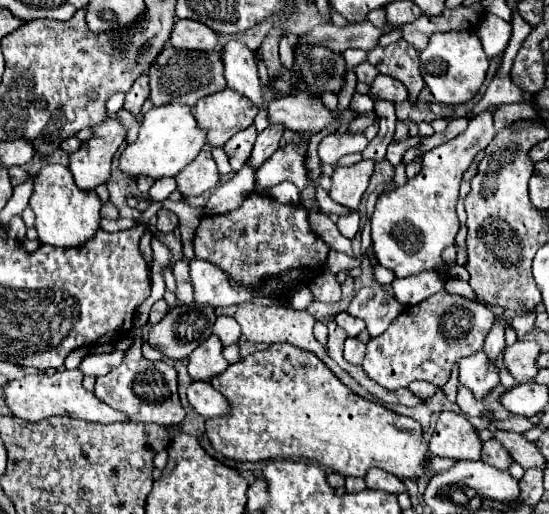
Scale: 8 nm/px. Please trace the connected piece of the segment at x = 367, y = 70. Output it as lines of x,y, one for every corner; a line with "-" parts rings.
361,62
361,64
357,64
355,66
355,76
357,76
357,80
359,82
367,82
367,84
371,84
373,82
373,78
377,76
379,72
377,72
377,68
375,66
371,66
369,62

